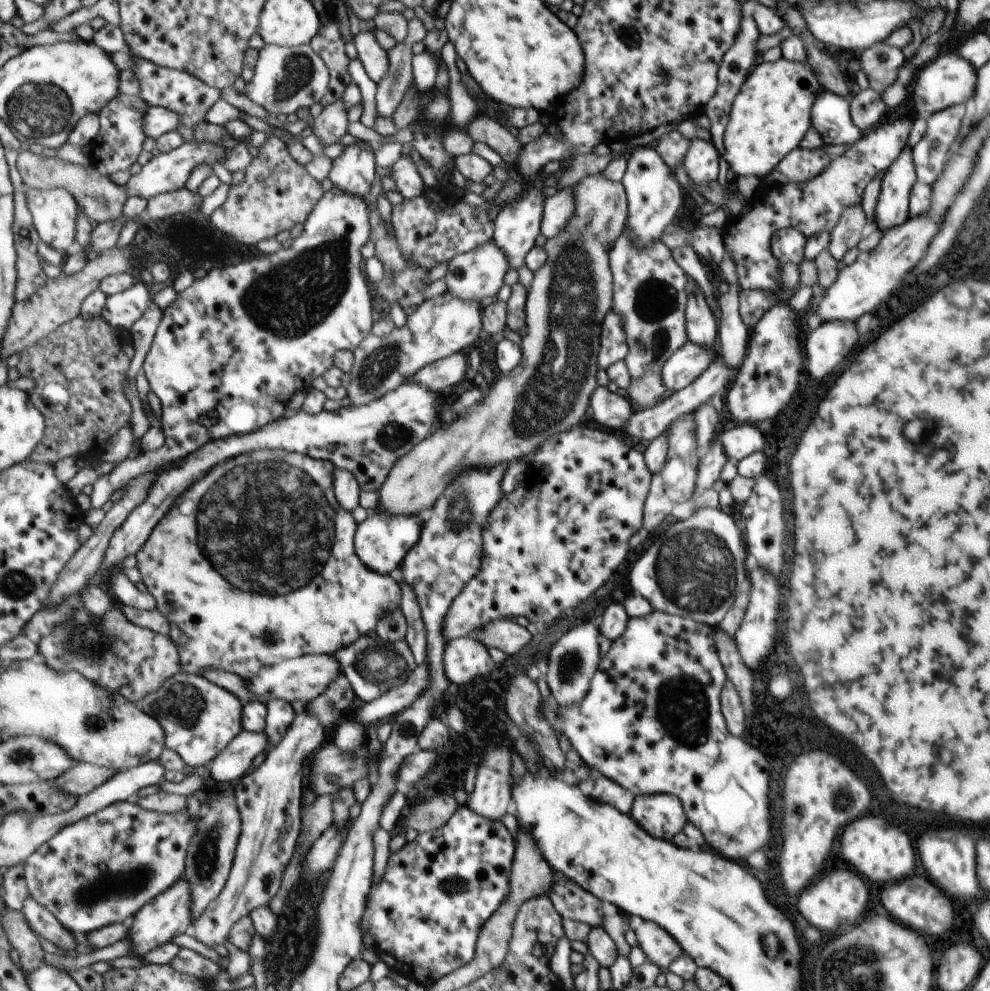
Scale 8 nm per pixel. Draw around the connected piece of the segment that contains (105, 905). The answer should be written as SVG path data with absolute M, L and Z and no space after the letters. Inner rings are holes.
M118 801L102 810L99 810L96 814L87 816L82 820L79 820L76 824L71 824L59 832L50 842L47 842L37 850L25 863L25 873L29 887L31 890L31 896L34 897L40 904L43 904L48 910L51 910L64 926L67 926L70 930L76 932L85 932L86 934L99 931L101 928L113 925L116 923L126 923L132 921L148 903L158 898L163 892L166 892L169 888L175 886L180 879L184 878L187 872L187 860L189 850L198 832L197 821L192 820L187 811L184 813L161 813L158 811L151 811L144 808L142 805L128 801Z

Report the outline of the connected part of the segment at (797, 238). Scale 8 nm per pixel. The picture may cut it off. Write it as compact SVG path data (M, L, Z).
M794 227L775 232L771 238L773 255L782 263L800 265L804 259L804 245L807 237Z

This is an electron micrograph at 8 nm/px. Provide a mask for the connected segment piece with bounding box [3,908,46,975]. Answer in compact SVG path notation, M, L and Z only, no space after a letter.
M6 908L4 914L5 927L11 943L19 952L19 960L25 972L30 975L38 971L46 965L46 952L42 948L40 937L31 927L24 912Z

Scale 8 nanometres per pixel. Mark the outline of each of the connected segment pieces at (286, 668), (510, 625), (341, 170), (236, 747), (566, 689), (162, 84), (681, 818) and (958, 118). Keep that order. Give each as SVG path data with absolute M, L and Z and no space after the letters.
M315 654L289 660L274 667L266 667L260 676L246 680L249 682L250 690L264 697L266 703L274 699L284 699L288 702L301 700L304 704L309 704L318 696L326 694L330 684L338 680L340 674L345 672L343 662L336 655Z
M508 618L490 621L472 635L476 640L482 641L486 648L496 647L508 655L520 652L532 638L527 627L518 625Z
M363 140L345 147L344 152L334 161L330 176L334 186L364 198L370 192L376 175L376 148L372 142Z
M247 728L234 740L214 763L211 764L212 778L218 782L242 780L254 766L254 760L267 751L269 745L267 732L255 733Z
M597 621L583 622L567 631L552 647L547 657L548 672L545 679L551 696L560 707L578 704L589 691L590 681L601 661Z
M134 56L137 61L136 76L140 80L142 95L152 107L168 107L182 116L182 124L178 131L182 131L188 141L196 139L196 127L202 121L208 120L210 109L218 99L222 99L222 90L210 86L204 79L190 71L181 71L172 67L163 67L155 62Z
M669 794L635 796L631 814L660 840L672 840L688 822L682 801Z
M954 105L926 117L926 132L911 148L918 180L931 185L943 173L950 151L963 131L965 105Z

